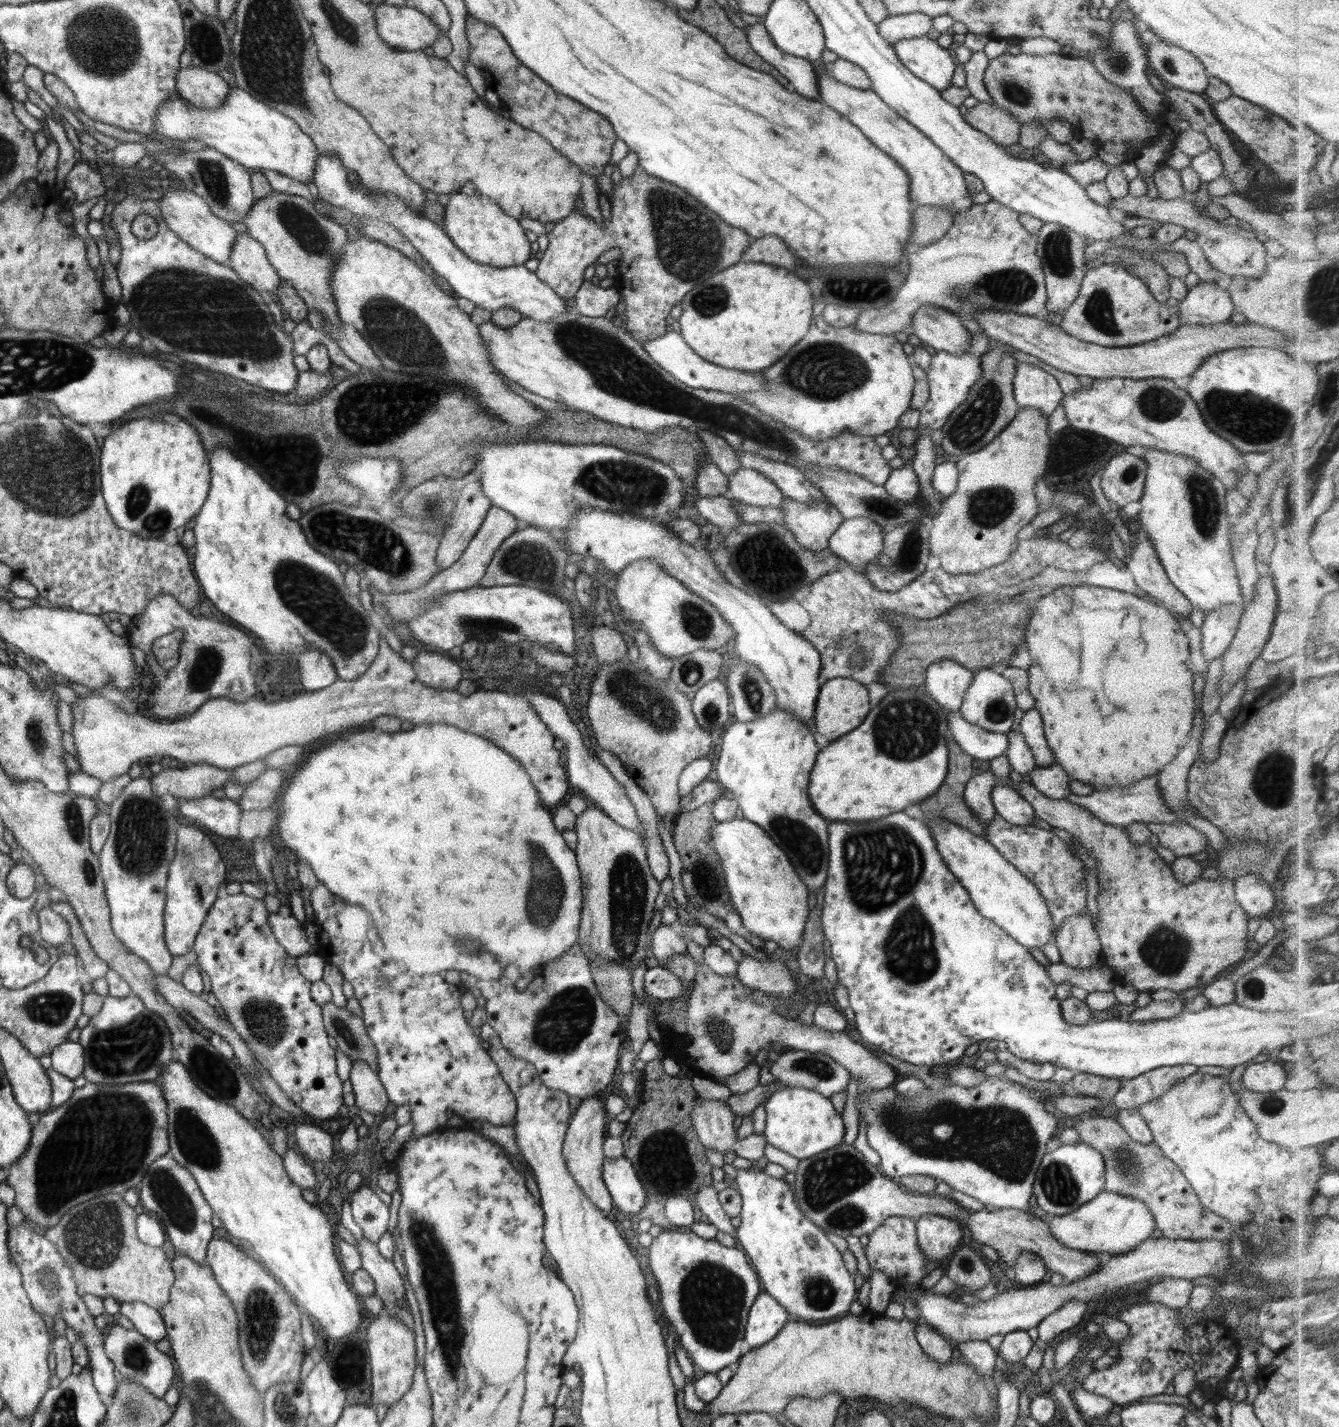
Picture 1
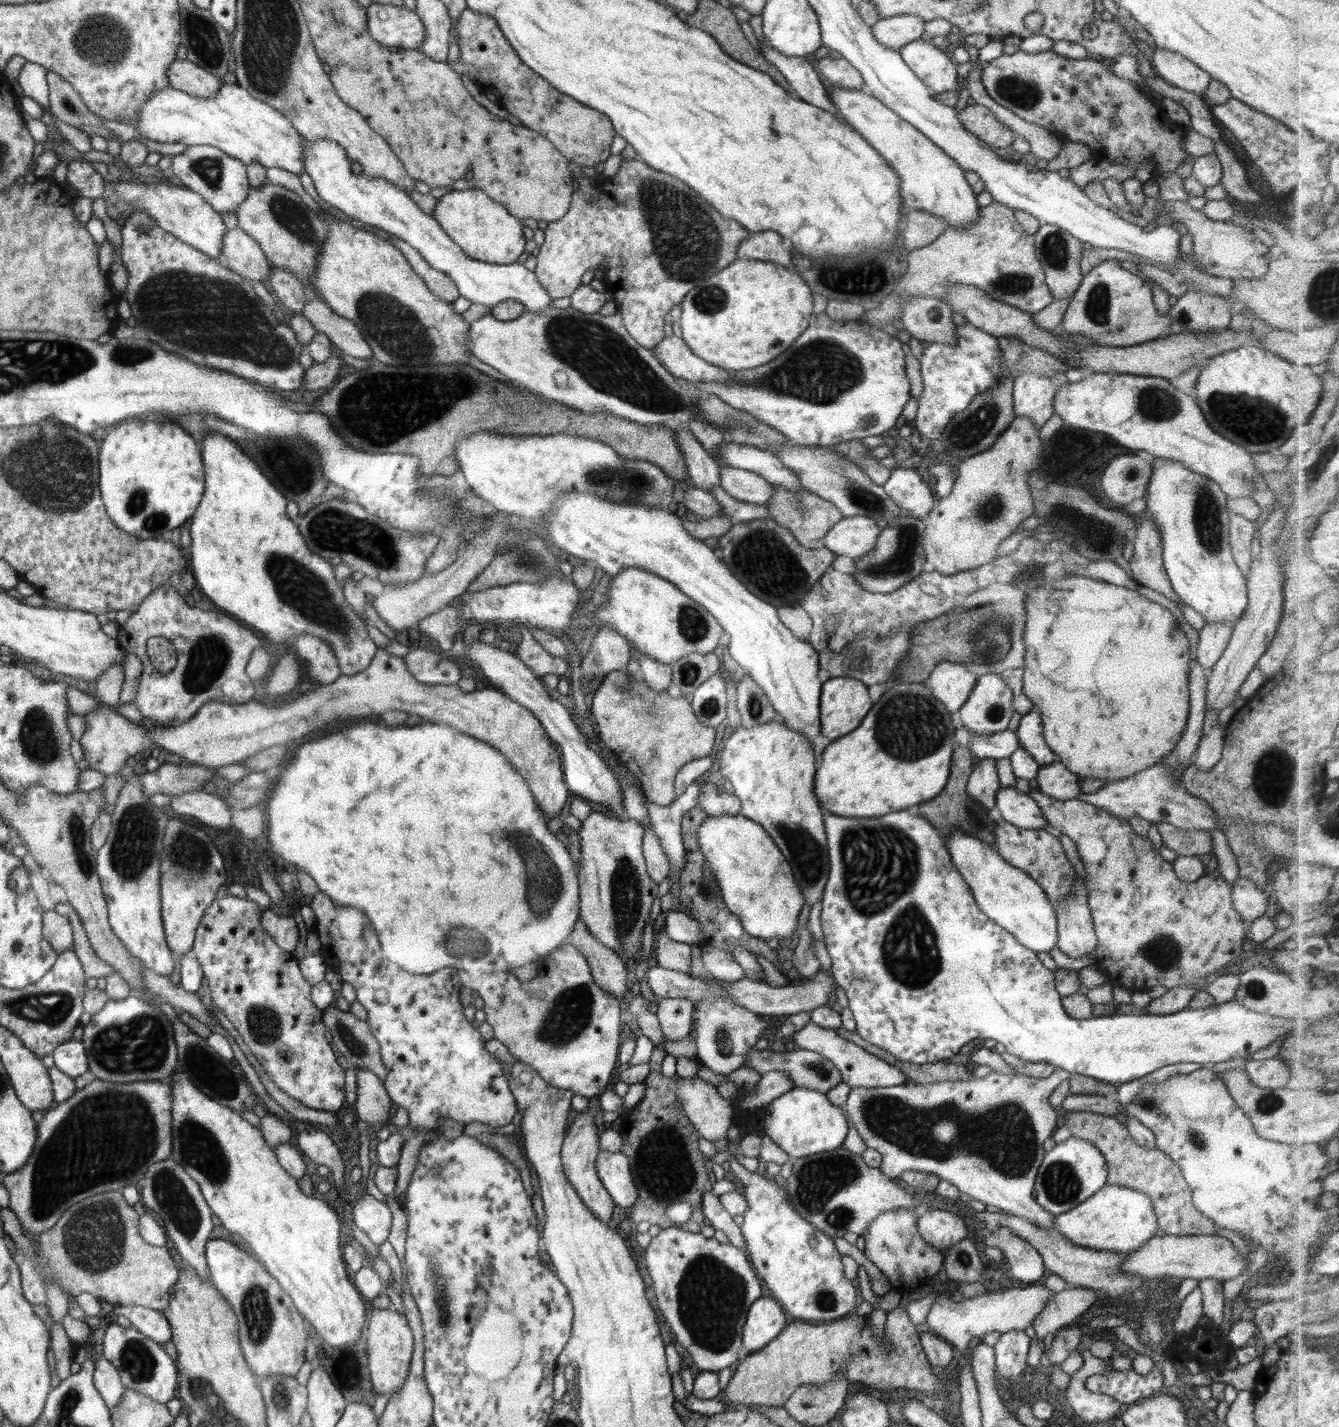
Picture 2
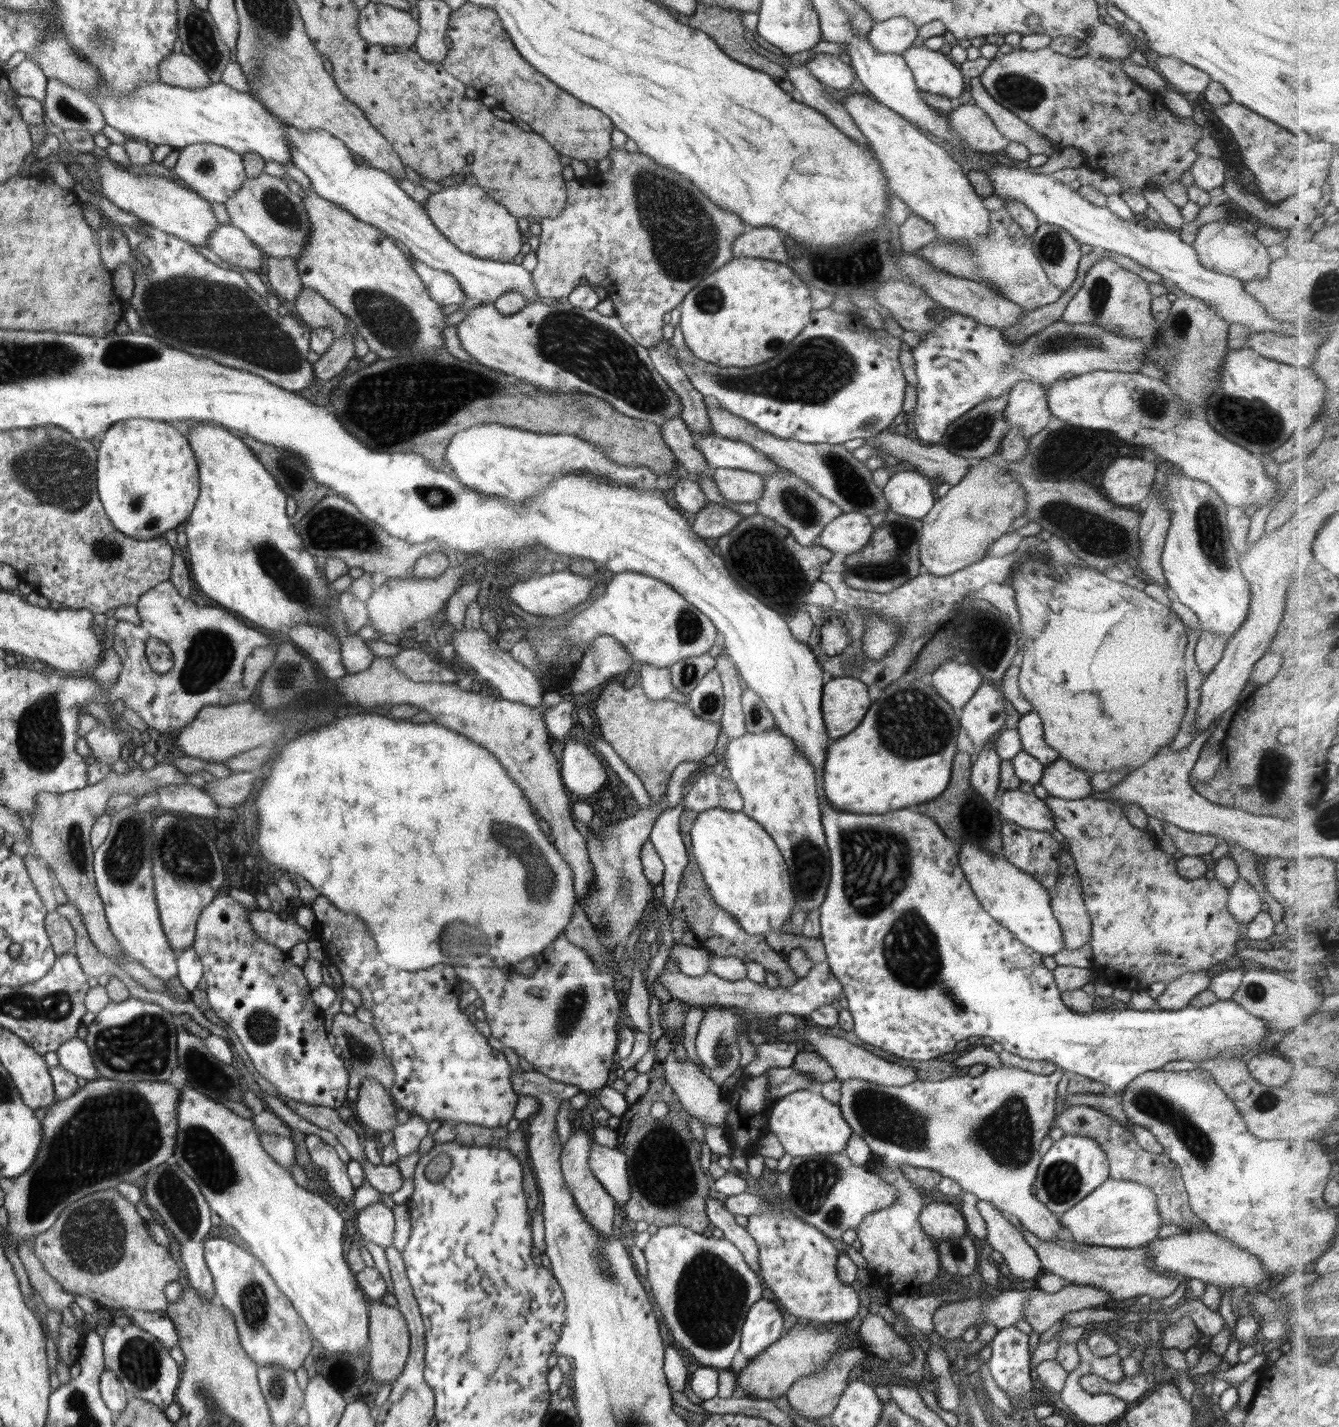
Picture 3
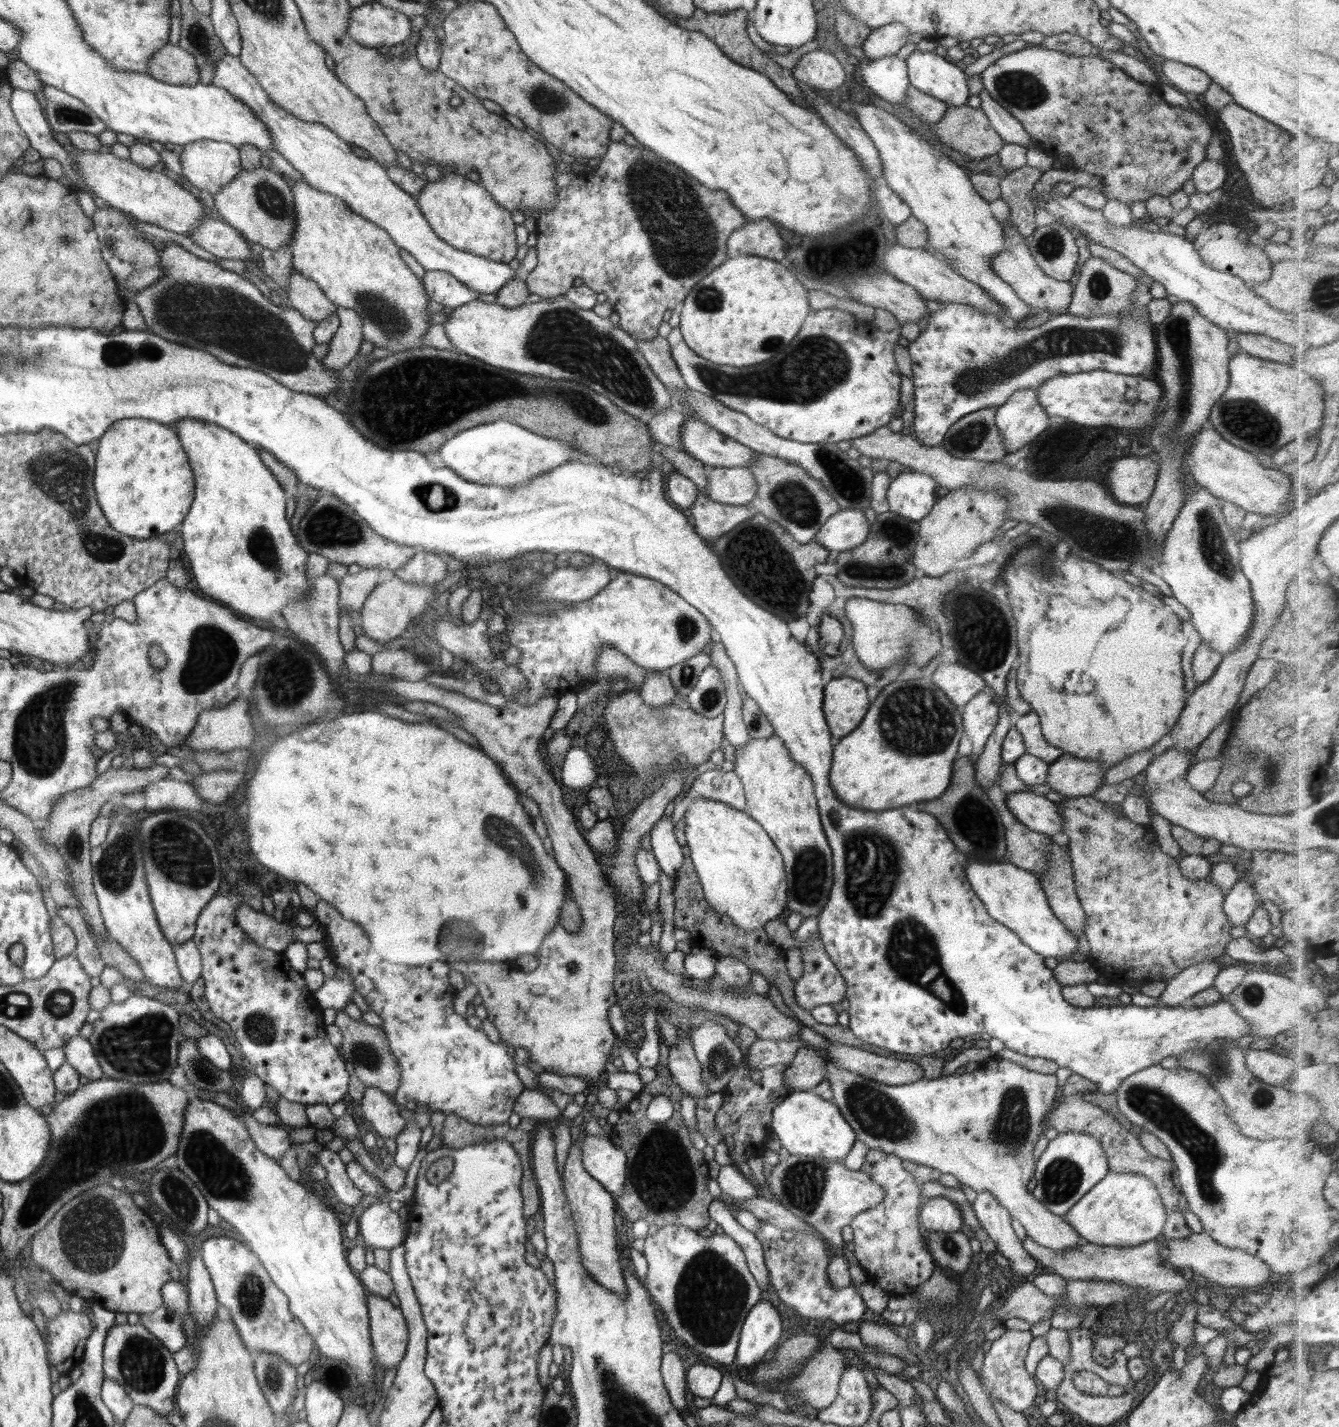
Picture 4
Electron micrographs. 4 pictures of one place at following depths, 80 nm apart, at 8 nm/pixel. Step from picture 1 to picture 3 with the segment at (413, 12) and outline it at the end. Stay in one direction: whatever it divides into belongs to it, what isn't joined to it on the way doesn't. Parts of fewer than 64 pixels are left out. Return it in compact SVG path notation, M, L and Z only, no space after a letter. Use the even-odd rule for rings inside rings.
M370 1L360 11L359 33L373 45L413 48L419 22L408 11Z

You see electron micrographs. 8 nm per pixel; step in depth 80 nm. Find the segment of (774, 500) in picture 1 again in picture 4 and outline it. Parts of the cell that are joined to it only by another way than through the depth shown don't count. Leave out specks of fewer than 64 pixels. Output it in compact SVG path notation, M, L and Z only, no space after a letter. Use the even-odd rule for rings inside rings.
M716 466L707 476L706 496L714 502L742 506L750 504L757 482L748 468Z

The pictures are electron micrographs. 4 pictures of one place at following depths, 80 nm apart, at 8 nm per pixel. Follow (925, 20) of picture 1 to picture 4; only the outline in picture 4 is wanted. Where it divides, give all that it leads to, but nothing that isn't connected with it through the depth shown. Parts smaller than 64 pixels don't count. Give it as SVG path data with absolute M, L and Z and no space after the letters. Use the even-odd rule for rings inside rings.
M901 22L873 28L864 41L863 50L870 59L896 55L908 43L909 30Z

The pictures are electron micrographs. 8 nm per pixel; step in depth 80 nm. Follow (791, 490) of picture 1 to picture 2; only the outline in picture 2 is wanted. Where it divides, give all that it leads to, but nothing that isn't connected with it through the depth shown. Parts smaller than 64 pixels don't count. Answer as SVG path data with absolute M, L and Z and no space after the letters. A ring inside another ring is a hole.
M724 442L721 452L717 456L718 464L724 463L726 467L741 468L755 472L767 480L771 485L783 486L786 490L801 490L803 486L799 476L772 452L760 450L758 447L744 444Z

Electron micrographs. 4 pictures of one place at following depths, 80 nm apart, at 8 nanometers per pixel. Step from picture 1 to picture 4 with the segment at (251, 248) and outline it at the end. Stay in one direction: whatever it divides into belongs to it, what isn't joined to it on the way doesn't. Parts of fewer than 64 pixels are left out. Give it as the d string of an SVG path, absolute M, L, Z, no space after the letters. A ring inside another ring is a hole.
M205 216L188 237L218 258L242 260L252 266L247 240L224 220Z

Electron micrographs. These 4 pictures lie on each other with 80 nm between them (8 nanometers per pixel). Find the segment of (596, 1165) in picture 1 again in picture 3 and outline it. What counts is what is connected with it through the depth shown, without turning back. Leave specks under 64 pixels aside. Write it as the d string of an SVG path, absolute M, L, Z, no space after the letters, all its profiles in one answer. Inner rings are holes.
M584 1128L571 1134L567 1142L561 1149L561 1171L564 1182L574 1197L576 1206L580 1212L587 1218L587 1221L599 1232L599 1235L609 1241L616 1233L612 1230L614 1218L615 1200L606 1192L606 1189L600 1184L600 1181L592 1174L588 1161L591 1153L591 1144L594 1139L590 1138Z

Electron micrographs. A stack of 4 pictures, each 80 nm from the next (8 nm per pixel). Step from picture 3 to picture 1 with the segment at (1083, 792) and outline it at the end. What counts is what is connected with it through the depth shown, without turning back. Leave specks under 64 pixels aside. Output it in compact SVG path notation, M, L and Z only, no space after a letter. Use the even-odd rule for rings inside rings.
M1058 764L1048 767L1037 766L1030 772L1030 784L1048 798L1065 799L1072 794L1070 777Z

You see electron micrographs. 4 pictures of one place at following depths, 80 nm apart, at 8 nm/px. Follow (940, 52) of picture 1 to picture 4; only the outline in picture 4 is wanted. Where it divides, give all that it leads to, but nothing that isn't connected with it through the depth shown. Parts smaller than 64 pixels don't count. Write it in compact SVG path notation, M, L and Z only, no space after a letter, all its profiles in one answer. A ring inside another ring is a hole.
M913 51L905 58L907 62L907 73L909 81L914 88L925 92L932 98L942 100L946 106L960 107L966 106L968 98L968 82L967 75L954 62L946 61L943 57L931 52Z

